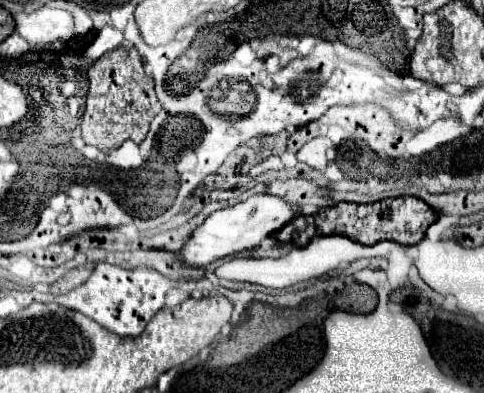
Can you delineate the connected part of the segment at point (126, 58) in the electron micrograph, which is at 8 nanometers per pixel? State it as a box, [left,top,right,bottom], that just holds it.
[81,46,161,150]

